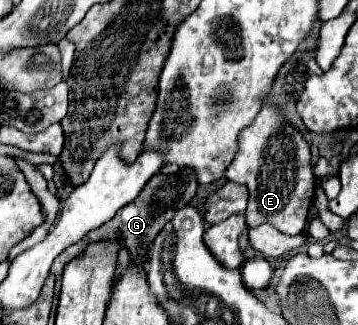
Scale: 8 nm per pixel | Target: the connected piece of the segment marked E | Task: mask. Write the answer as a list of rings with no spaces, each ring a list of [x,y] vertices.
[[[265,103],[253,123],[241,131],[239,151],[225,175],[229,181],[239,181],[249,187],[249,205],[245,211],[249,227],[269,223],[285,235],[305,231],[315,193],[311,151],[301,131],[283,117],[277,105]]]

